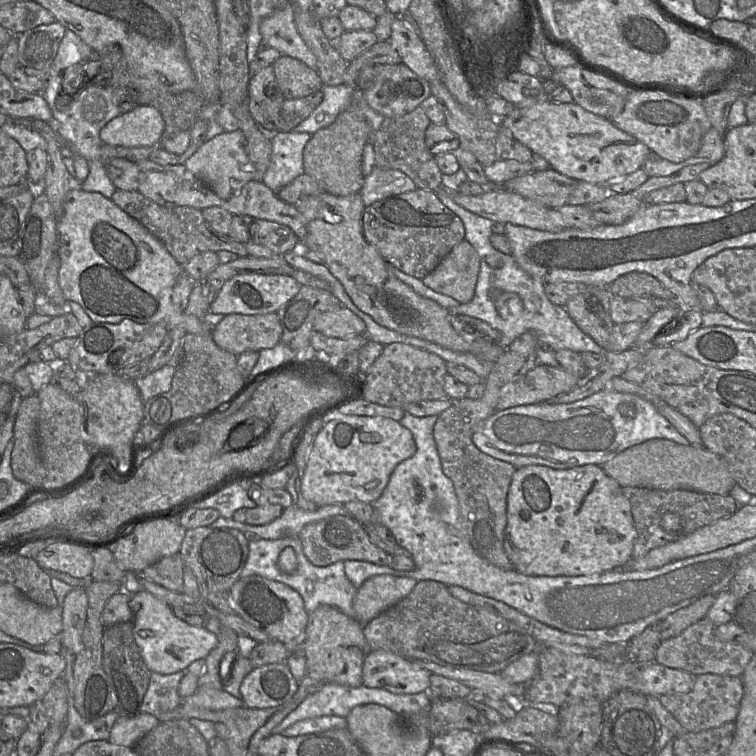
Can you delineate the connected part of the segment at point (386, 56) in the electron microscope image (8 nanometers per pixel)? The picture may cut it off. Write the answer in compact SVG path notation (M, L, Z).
M388 40L377 41L370 48L348 63L344 84L356 89L356 79L364 66L399 64L401 57Z

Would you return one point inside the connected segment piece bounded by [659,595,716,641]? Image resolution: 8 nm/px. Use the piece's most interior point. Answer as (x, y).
(675, 623)

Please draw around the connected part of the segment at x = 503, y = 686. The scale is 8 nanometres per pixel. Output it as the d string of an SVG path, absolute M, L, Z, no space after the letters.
M408 659L431 673L438 673L461 682L471 688L473 692L484 692L494 698L505 698L511 704L516 703L519 709L523 705L519 700L522 700L524 696L525 684L507 681L500 673L449 668L427 660Z

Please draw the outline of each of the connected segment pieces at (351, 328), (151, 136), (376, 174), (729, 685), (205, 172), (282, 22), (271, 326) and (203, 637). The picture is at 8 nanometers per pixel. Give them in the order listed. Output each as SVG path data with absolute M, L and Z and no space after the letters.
M346 307L334 308L317 315L314 331L332 338L349 338L365 334L364 321Z
M137 105L110 120L100 131L100 139L111 146L150 147L156 145L164 131L164 120L155 107Z
M375 166L365 177L359 193L366 207L378 200L410 192L416 188L414 182L403 172Z
M718 674L697 675L689 692L659 697L662 705L680 722L685 732L701 732L734 722L739 713L742 698L741 676Z
M241 130L223 132L205 141L193 155L186 160L186 168L206 183L221 199L229 199L247 182L253 179L253 169L245 150L245 136Z
M288 1L263 18L259 30L267 47L276 49L282 56L298 59L317 71L317 58L300 36L294 20L294 7Z
M276 312L228 314L212 330L215 344L235 356L246 351L271 349L281 341L281 335L282 328Z
M145 589L131 595L129 605L132 611L130 621L133 624L133 636L151 672L168 675L186 671L192 662L206 659L217 646L218 640L214 633L178 618L168 604Z

